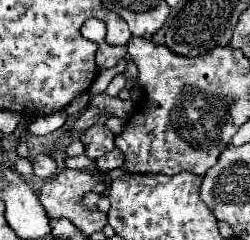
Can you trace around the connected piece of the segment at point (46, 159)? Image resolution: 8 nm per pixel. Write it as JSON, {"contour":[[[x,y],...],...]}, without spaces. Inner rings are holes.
{"contour":[[[38,154],[38,156],[34,158],[32,166],[34,166],[34,174],[36,174],[38,178],[42,178],[42,180],[52,178],[52,176],[56,174],[56,168],[58,168],[56,162],[54,162],[50,156],[46,156],[46,154]]]}

